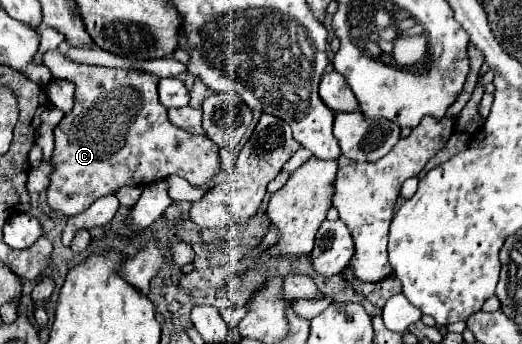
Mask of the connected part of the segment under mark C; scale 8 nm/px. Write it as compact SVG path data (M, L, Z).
M62 48L42 54L42 64L50 66L54 78L68 76L76 80L74 108L54 128L54 154L52 174L48 186L48 206L64 216L76 216L90 208L90 204L102 196L116 194L124 186L146 186L156 180L164 180L172 174L186 178L192 186L208 184L220 172L220 154L216 144L206 136L194 136L182 128L170 124L166 108L158 100L158 76L138 70L116 70L104 66L78 64L62 54Z

